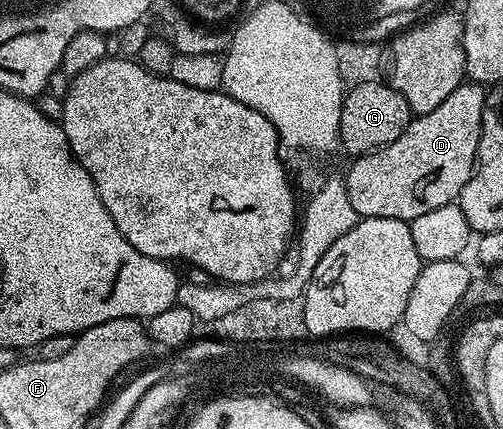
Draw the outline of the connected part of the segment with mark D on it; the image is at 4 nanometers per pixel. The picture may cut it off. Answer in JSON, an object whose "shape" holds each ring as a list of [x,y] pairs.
{"shape":[[[464,81],[463,85],[453,88],[449,96],[433,112],[412,117],[411,123],[389,144],[371,154],[361,154],[345,173],[349,204],[358,212],[360,218],[396,218],[410,224],[424,212],[433,212],[433,208],[441,208],[445,204],[455,202],[465,184],[471,179],[471,171],[475,169],[475,157],[481,136],[483,109],[487,99],[487,90],[478,82]]]}

